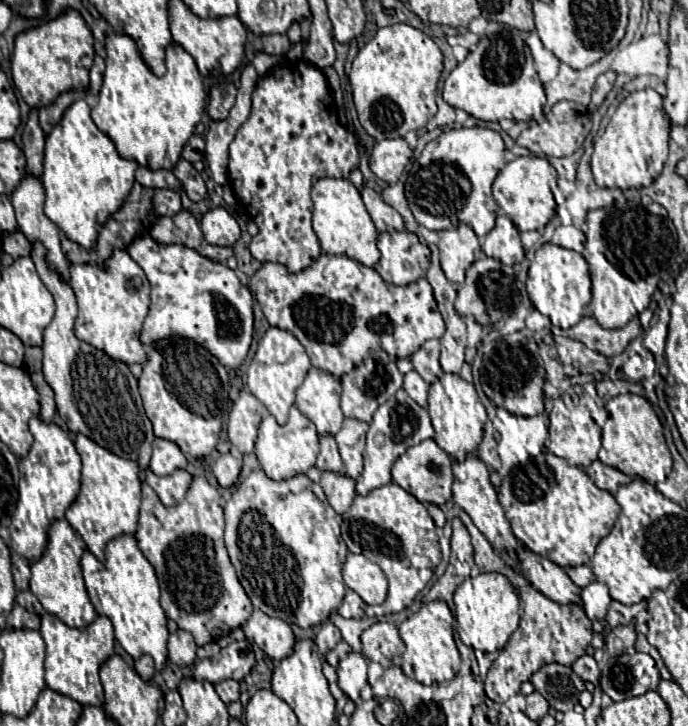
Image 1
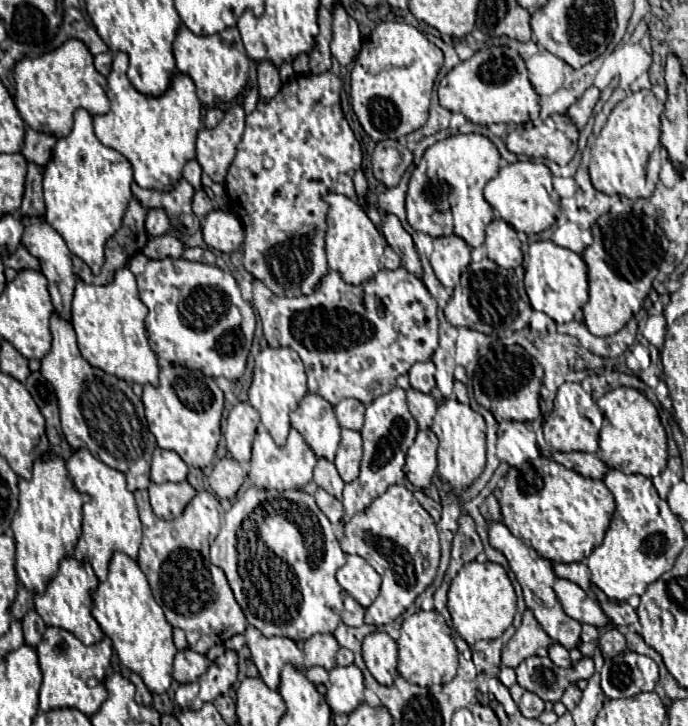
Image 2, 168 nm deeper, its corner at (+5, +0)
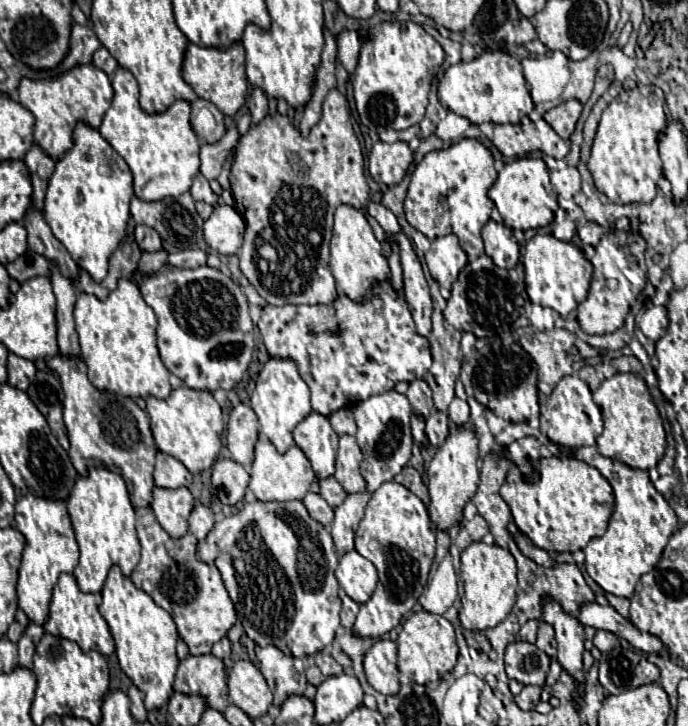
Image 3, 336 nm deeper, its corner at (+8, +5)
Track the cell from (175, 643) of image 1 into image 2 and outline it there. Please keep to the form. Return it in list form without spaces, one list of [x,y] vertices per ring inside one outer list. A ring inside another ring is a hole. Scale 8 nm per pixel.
[[[185,649],[185,651],[179,651],[175,657],[173,679],[177,683],[193,683],[193,679],[199,679],[207,669],[209,669],[209,661],[205,655]]]

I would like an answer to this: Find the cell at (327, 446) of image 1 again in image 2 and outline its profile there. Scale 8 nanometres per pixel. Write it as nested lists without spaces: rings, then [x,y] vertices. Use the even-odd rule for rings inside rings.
[[[319,459],[317,461],[317,467],[315,467],[315,475],[313,475],[313,481],[317,483],[317,487],[329,491],[329,495],[341,499],[341,493],[343,493],[343,479],[339,477],[335,465],[327,459]]]

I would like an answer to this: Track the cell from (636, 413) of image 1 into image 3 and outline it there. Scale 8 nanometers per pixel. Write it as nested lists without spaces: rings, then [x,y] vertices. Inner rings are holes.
[[[614,374],[594,392],[594,402],[600,406],[604,418],[604,432],[596,440],[600,454],[620,460],[630,468],[656,468],[666,450],[666,432],[646,382],[636,374]]]

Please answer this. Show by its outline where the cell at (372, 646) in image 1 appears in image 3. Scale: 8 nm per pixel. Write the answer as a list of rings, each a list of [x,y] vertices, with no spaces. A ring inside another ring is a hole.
[[[376,640],[364,656],[364,672],[368,684],[382,694],[396,694],[398,668],[396,668],[396,644],[392,640]]]

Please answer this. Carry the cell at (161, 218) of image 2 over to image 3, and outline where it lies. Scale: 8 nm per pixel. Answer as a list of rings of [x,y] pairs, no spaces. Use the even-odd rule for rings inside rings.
[[[138,224],[136,230],[134,230],[134,236],[136,236],[136,242],[140,244],[142,250],[160,250],[162,248],[162,240],[160,240],[160,234],[150,228],[150,226],[144,226],[144,224]]]

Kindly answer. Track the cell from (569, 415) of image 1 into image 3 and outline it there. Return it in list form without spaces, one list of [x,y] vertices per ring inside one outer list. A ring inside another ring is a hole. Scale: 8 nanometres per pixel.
[[[577,375],[563,376],[554,386],[546,404],[540,405],[540,432],[544,432],[552,442],[558,442],[560,446],[596,446],[596,438],[603,428],[601,410],[593,401],[588,385]]]

